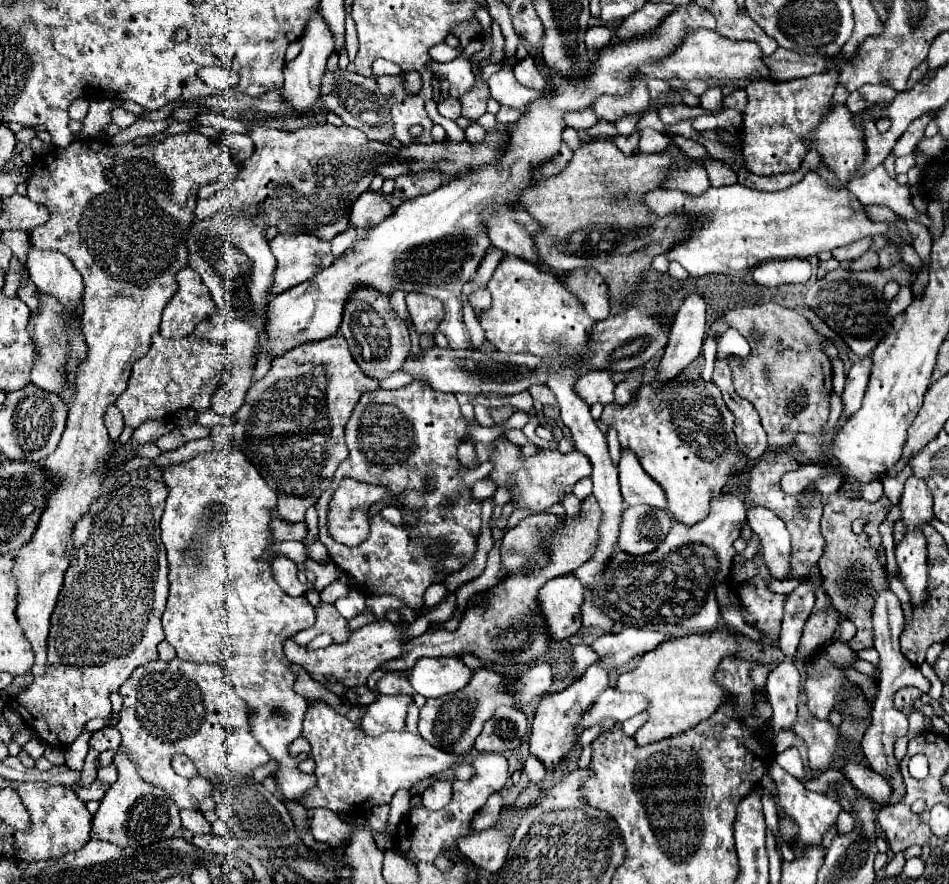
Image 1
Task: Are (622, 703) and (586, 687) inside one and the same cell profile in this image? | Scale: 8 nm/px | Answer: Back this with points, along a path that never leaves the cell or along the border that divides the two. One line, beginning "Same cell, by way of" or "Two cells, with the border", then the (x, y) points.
Two cells, with the border (578, 737), (573, 732), (573, 728), (576, 726), (580, 715), (609, 687)

